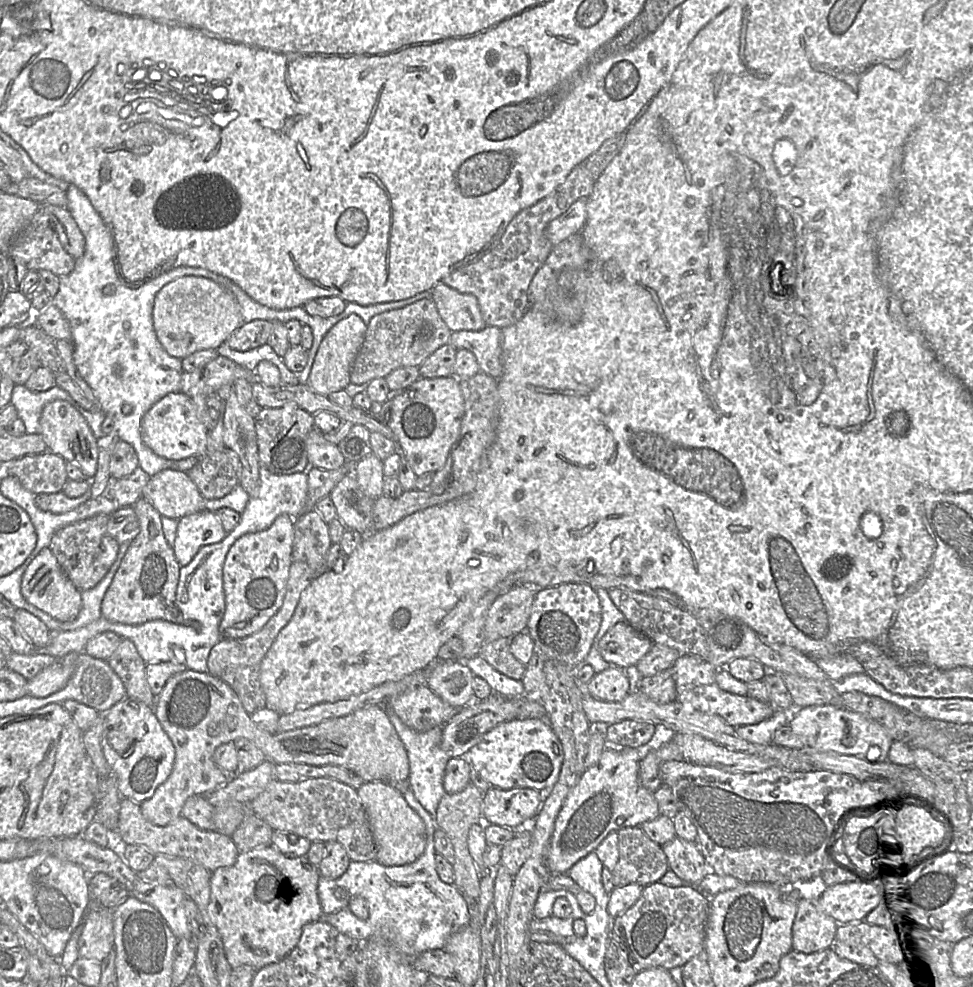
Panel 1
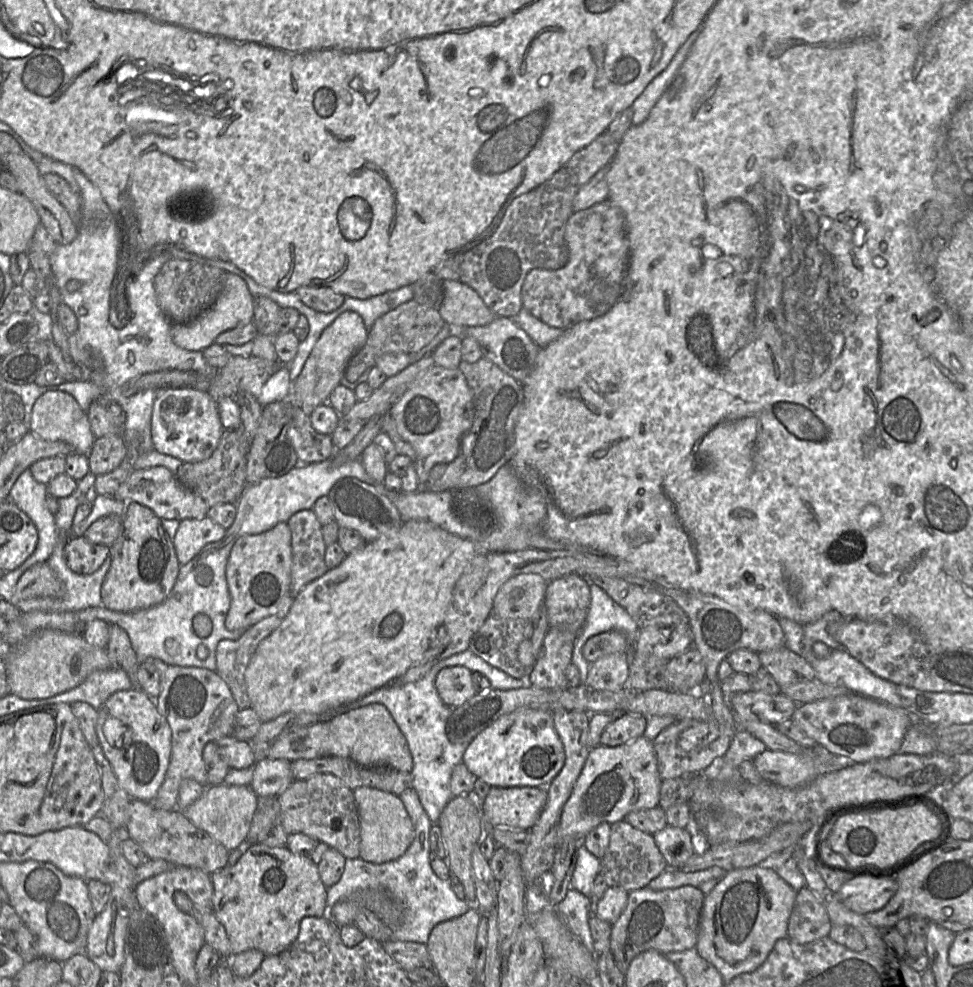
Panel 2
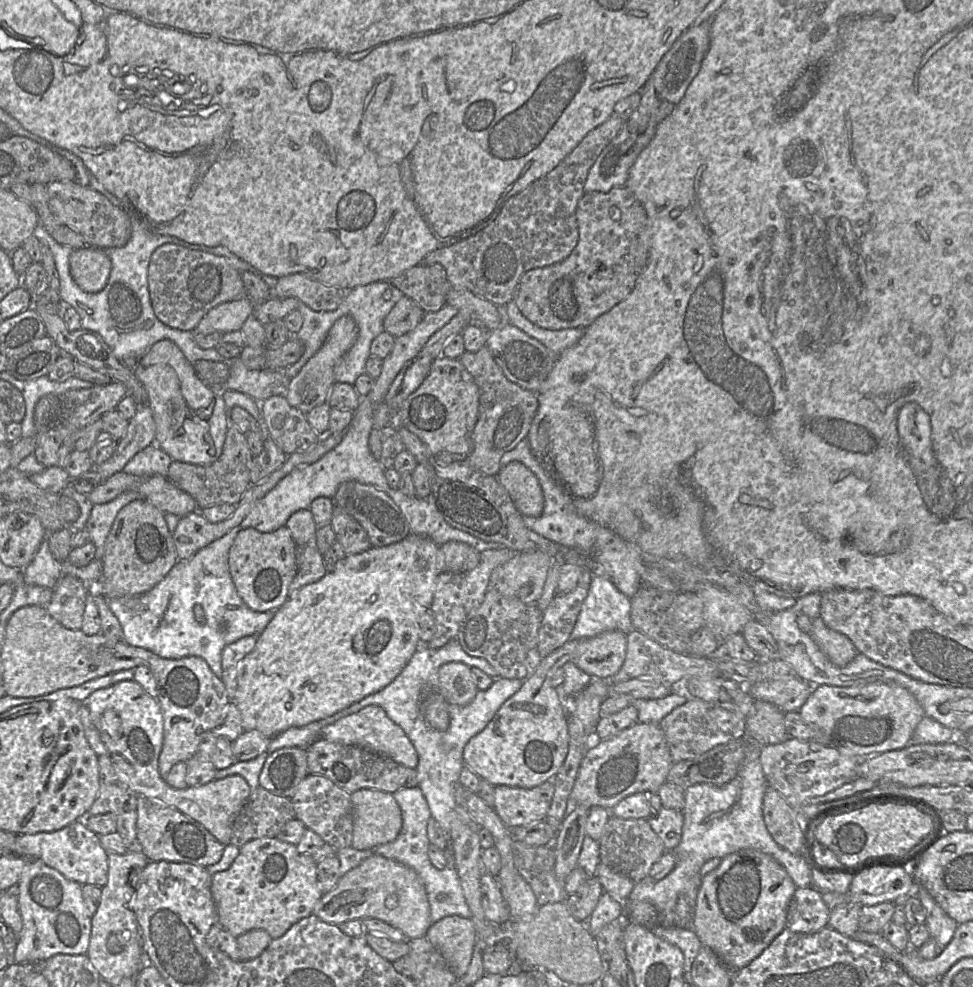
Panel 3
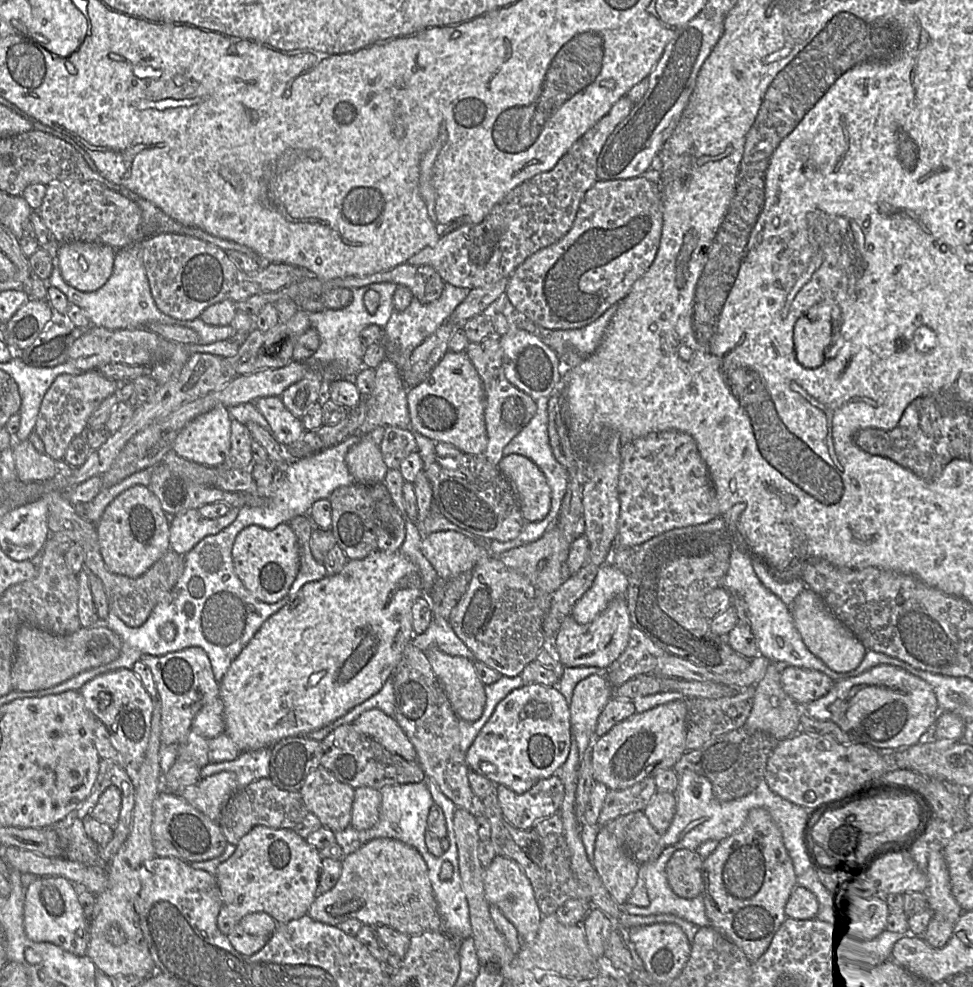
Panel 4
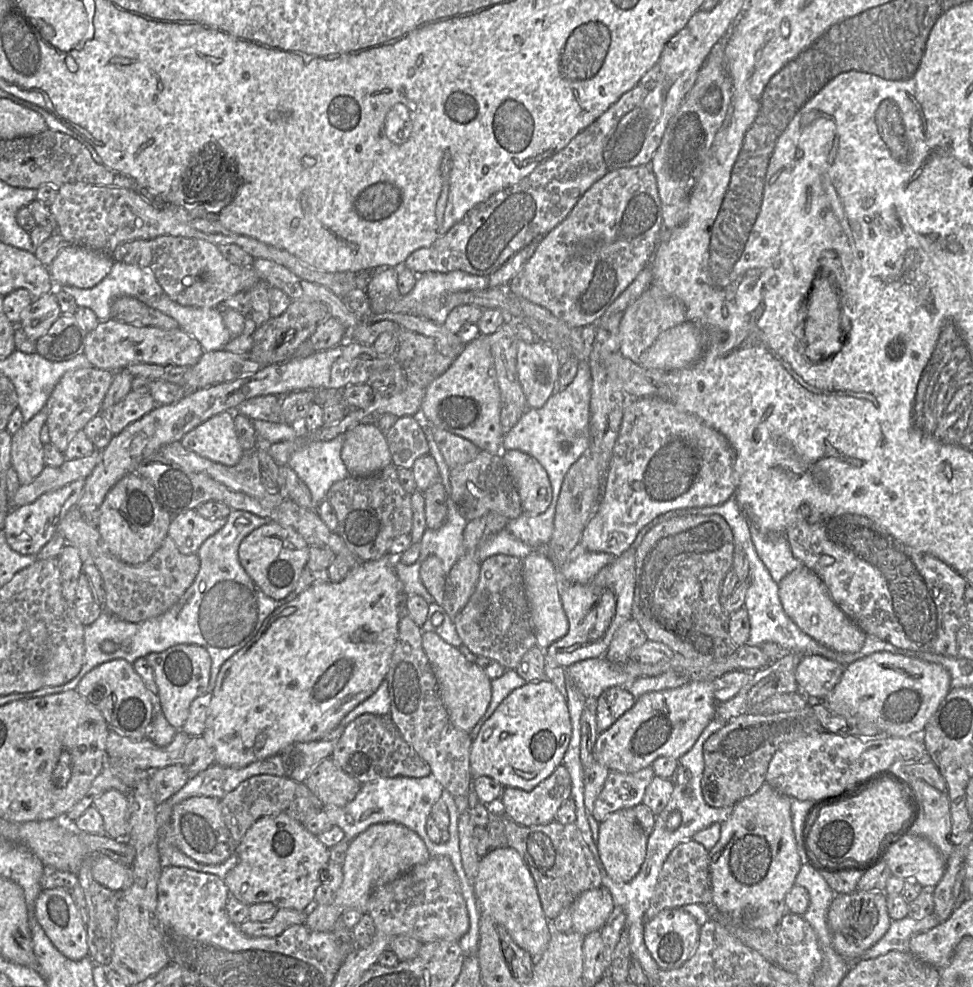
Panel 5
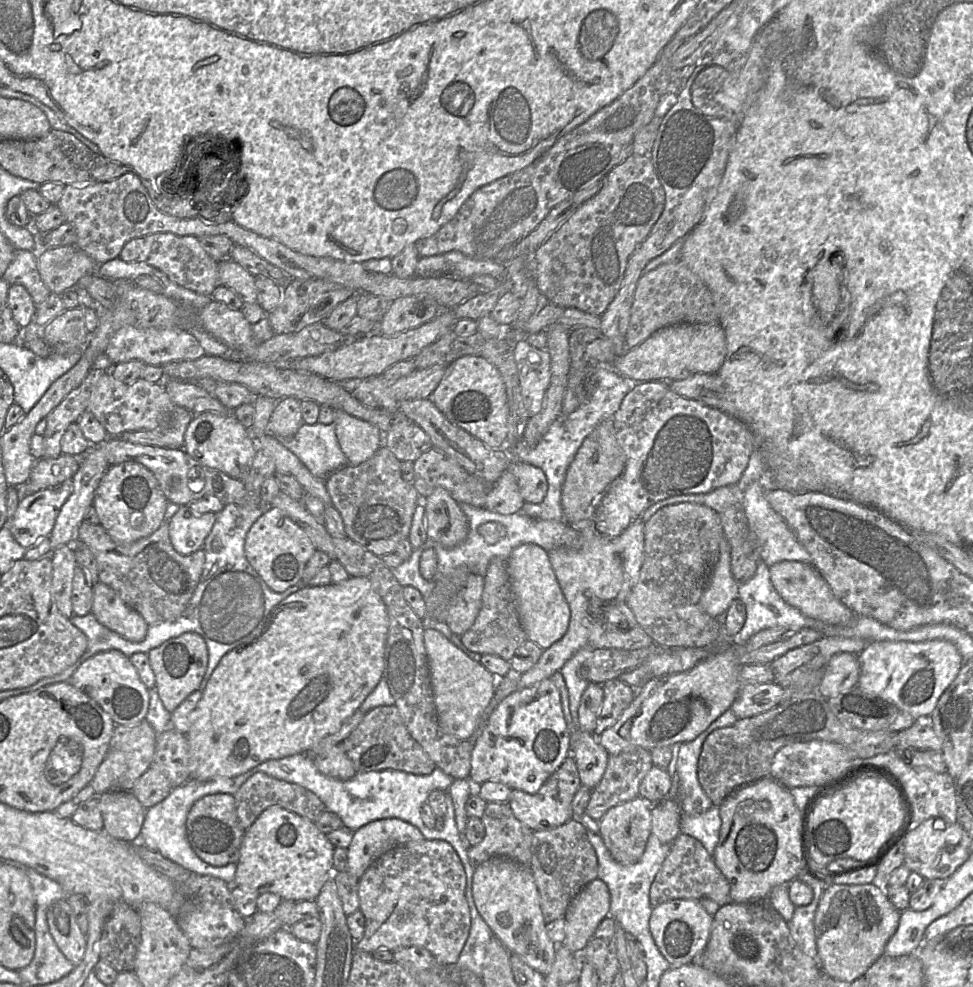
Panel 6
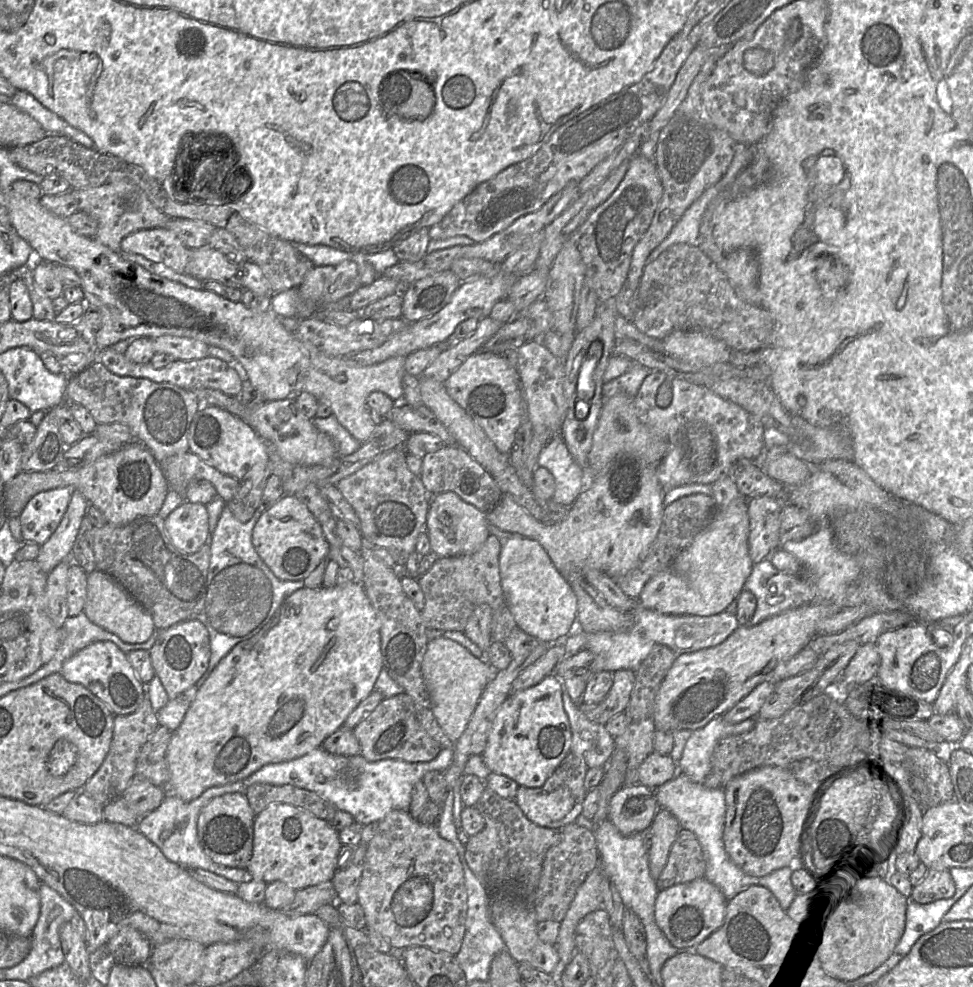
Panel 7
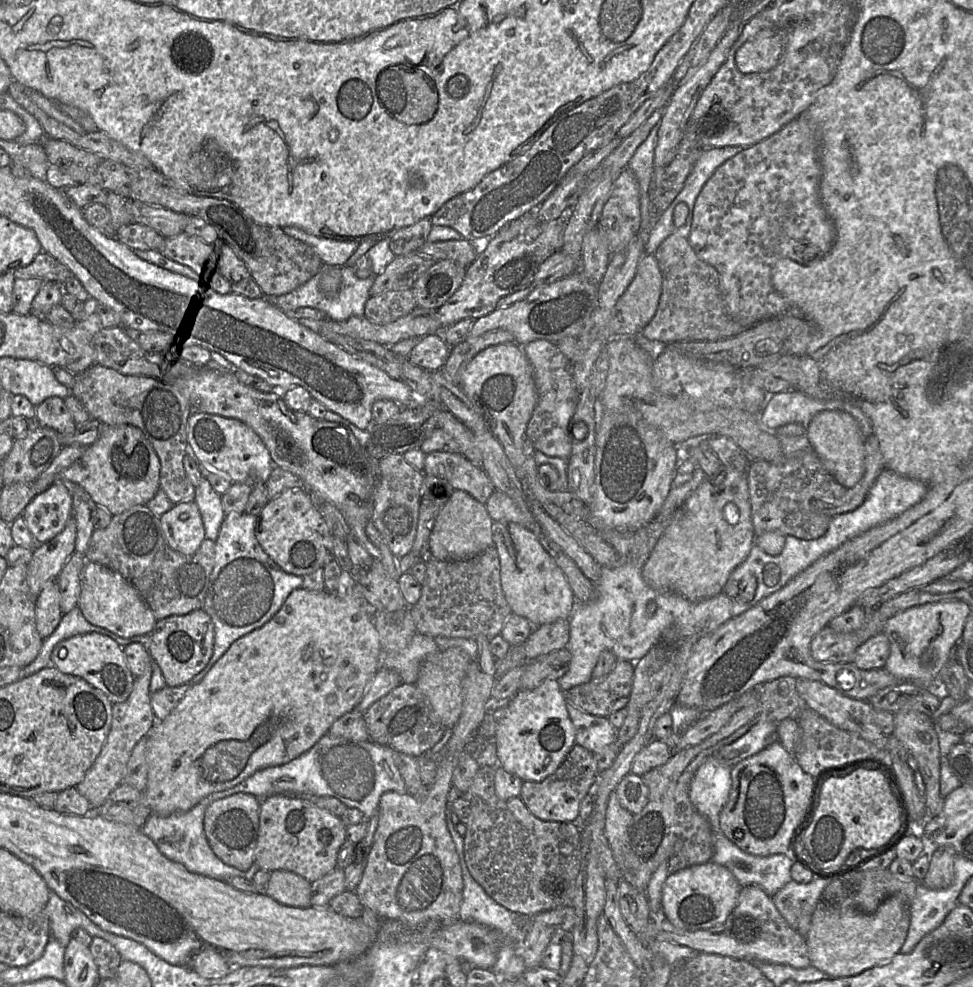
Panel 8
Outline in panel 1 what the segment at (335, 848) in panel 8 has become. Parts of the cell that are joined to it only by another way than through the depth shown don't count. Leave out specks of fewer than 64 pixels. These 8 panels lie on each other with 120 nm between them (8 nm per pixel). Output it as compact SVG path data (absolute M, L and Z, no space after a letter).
M273 846L239 853L233 865L211 874L209 914L223 942L226 959L232 969L250 966L254 970L281 961L298 944L306 924L322 919L318 897L318 866L301 856L288 858Z

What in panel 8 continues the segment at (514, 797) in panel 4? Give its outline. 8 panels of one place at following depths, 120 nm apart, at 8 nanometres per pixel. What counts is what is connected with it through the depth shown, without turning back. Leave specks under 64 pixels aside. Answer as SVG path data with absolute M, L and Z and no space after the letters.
M575 744L554 773L540 782L523 782L519 797L528 810L541 820L578 822L580 803L588 793L593 792L597 775L595 755L581 745Z

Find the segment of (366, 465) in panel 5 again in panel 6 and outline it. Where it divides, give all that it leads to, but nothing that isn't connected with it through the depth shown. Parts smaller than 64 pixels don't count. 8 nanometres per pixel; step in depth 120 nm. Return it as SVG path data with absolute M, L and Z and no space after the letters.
M334 410L336 435L348 465L357 466L371 458L383 444L381 430L343 410Z

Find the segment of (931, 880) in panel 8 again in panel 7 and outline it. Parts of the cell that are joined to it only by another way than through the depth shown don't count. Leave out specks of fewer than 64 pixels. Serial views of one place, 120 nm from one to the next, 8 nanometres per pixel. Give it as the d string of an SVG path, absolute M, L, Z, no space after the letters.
M928 869L923 880L913 886L910 900L928 904L939 899L951 898L955 889L955 883L949 870Z

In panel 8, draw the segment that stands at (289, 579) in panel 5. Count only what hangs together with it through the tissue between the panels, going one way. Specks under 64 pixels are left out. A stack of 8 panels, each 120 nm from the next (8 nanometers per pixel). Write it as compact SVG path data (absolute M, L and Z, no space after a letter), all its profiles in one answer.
M305 488L287 489L269 500L257 516L255 536L267 555L285 572L297 576L323 568L332 559L333 535Z

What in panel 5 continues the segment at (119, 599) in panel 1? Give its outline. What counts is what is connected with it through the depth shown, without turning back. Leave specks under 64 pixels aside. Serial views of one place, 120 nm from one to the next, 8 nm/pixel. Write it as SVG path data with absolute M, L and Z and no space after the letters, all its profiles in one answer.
M135 472L125 475L110 489L98 511L97 529L104 545L112 556L129 565L142 564L155 553L172 518L156 500L151 482Z

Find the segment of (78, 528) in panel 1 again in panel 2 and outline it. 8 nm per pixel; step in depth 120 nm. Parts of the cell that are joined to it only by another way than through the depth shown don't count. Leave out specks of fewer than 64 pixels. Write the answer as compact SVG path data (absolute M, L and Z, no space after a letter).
M84 536L69 538L64 547L67 566L80 575L92 574L98 570L108 555L108 546L94 544Z

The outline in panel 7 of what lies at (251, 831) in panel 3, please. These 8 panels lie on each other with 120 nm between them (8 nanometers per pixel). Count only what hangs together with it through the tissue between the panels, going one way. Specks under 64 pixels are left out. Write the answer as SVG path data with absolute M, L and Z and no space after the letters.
M256 783L247 788L245 797L255 815L271 803L284 803L301 808L327 822L332 820L338 811L333 803L319 797L315 792L293 785Z

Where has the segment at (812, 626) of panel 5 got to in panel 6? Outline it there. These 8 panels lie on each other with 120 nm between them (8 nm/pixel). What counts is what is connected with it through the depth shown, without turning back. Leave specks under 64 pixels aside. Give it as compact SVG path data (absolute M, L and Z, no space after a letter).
M784 560L770 566L770 573L772 583L783 600L807 617L841 627L854 622L855 614L833 594L826 580L812 564Z

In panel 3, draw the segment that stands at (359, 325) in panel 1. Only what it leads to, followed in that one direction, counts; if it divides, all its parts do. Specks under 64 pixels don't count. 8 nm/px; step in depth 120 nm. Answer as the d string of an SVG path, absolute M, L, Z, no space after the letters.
M342 316L329 330L321 348L302 367L293 379L287 379L285 398L288 403L308 414L312 409L328 402L329 393L335 384L334 367L341 357L353 346L358 336L358 326L350 316Z

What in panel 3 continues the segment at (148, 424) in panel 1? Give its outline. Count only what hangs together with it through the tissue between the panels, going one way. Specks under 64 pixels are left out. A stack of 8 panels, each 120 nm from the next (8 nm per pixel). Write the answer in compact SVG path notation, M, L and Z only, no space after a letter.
M164 339L140 358L134 372L148 394L156 425L154 444L173 460L208 465L220 457L230 421L221 393L204 384L193 365L174 342Z

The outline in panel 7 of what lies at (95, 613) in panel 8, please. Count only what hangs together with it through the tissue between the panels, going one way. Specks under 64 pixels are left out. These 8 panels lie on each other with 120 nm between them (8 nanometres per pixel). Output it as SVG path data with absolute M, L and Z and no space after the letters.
M98 569L87 574L83 612L92 623L115 634L125 643L144 643L155 631L151 615L114 578Z

